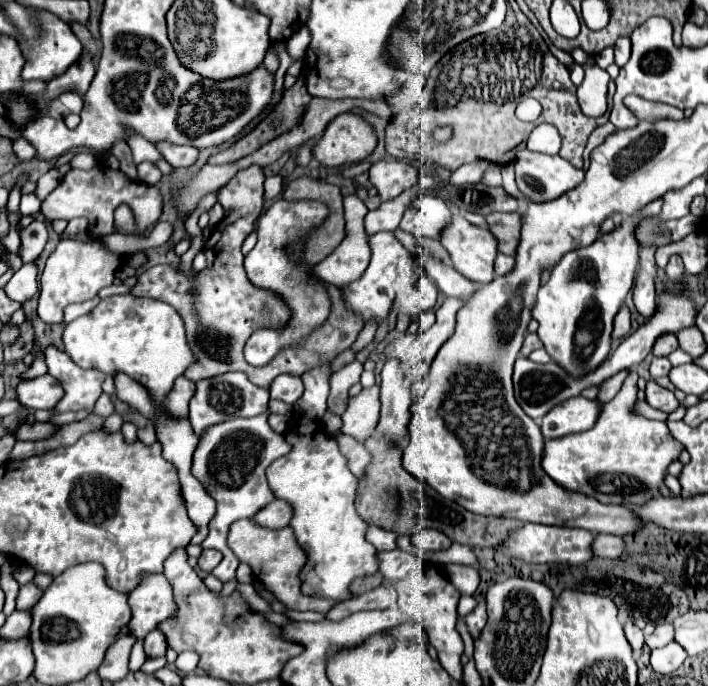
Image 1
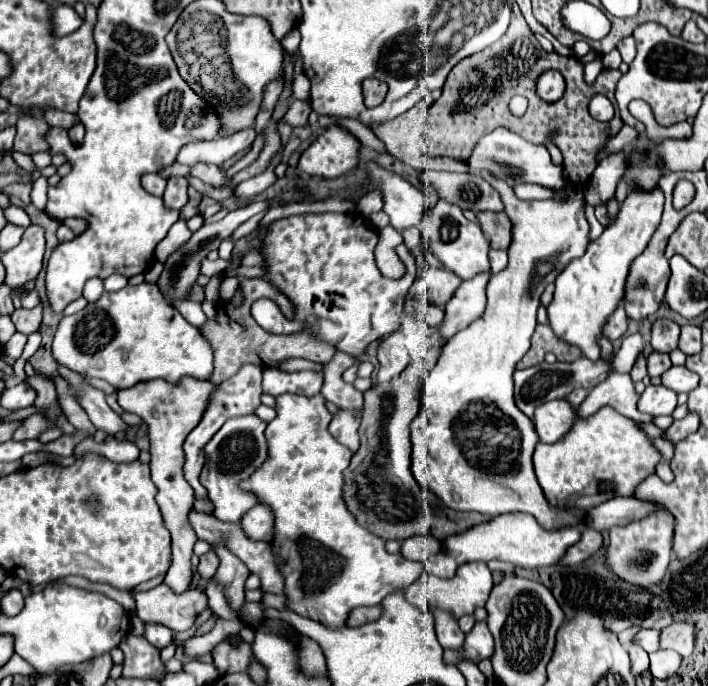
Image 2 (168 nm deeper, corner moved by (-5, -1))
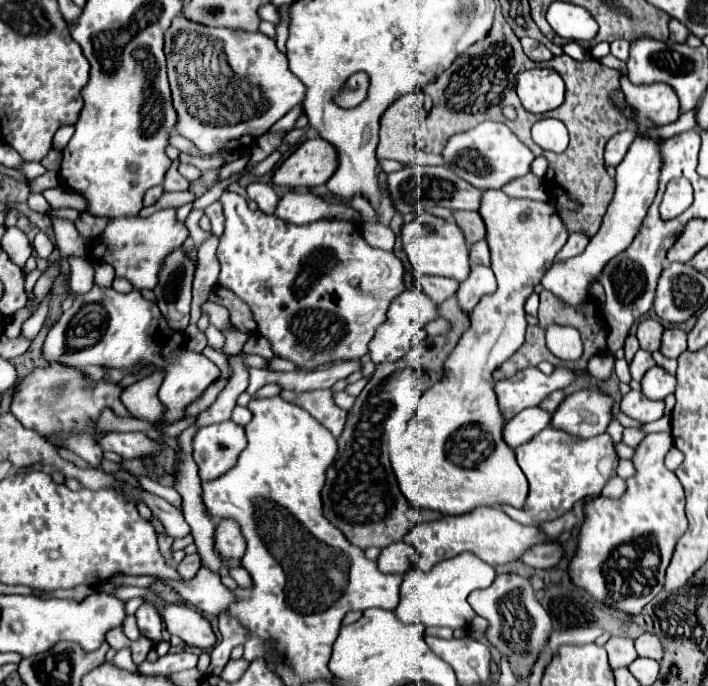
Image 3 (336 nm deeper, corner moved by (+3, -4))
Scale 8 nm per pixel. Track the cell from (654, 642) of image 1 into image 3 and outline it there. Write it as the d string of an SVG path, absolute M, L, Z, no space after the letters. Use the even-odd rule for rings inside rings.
M624 636L610 638L604 644L604 648L608 652L608 662L610 662L610 668L612 670L622 668L622 666L628 666L638 656L636 650L634 650L634 640L632 638L624 638Z

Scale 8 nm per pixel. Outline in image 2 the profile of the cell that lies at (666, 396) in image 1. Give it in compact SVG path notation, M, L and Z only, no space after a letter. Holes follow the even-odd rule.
M648 385L646 391L640 395L638 409L642 413L652 415L652 417L672 415L672 411L676 409L676 393L666 389L666 387L662 387L662 385L660 387Z

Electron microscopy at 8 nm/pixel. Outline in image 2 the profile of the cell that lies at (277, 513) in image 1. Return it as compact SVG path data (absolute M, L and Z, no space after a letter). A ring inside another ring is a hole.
M266 505L252 507L242 517L240 523L244 527L244 533L250 539L256 539L256 541L272 541L274 539L274 511L270 511Z

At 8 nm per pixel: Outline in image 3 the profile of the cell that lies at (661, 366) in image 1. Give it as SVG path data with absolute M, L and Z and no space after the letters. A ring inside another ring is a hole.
M638 350L636 356L634 356L632 362L630 362L630 376L632 376L632 380L642 380L642 374L644 374L648 368L652 368L654 364L656 364L656 362L652 360L652 354L650 354L650 352Z

